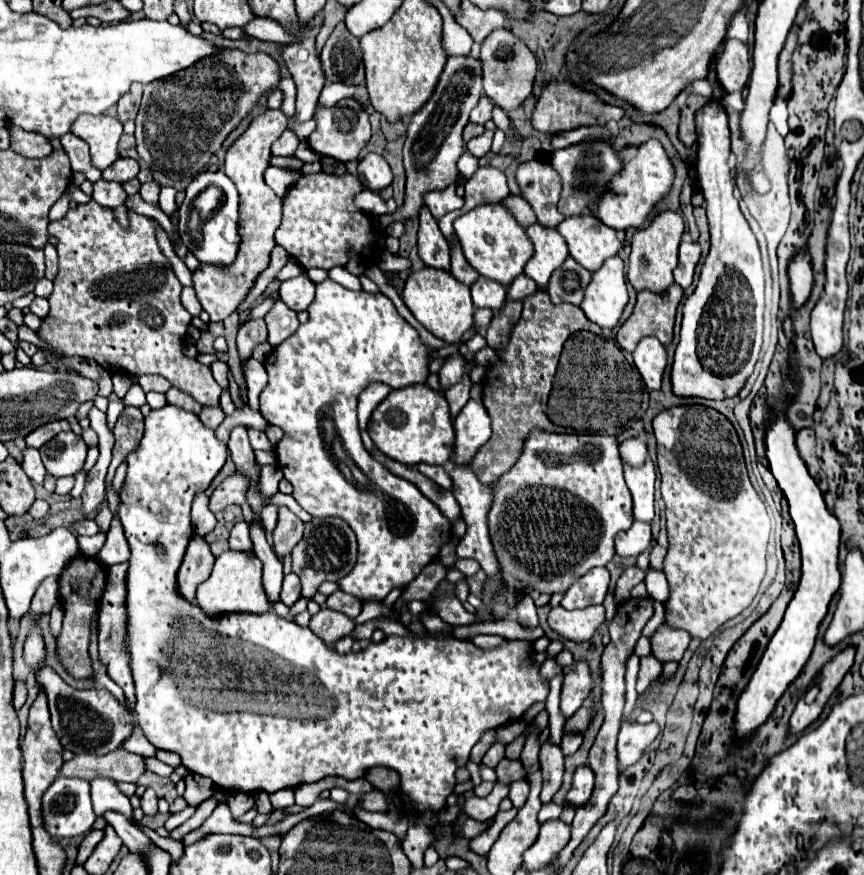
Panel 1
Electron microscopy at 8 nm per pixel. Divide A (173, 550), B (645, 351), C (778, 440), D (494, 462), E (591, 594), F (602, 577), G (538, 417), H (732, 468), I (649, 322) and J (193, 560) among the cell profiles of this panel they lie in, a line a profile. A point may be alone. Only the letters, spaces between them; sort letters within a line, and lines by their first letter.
A
B
C
D G
E F
H
I
J

